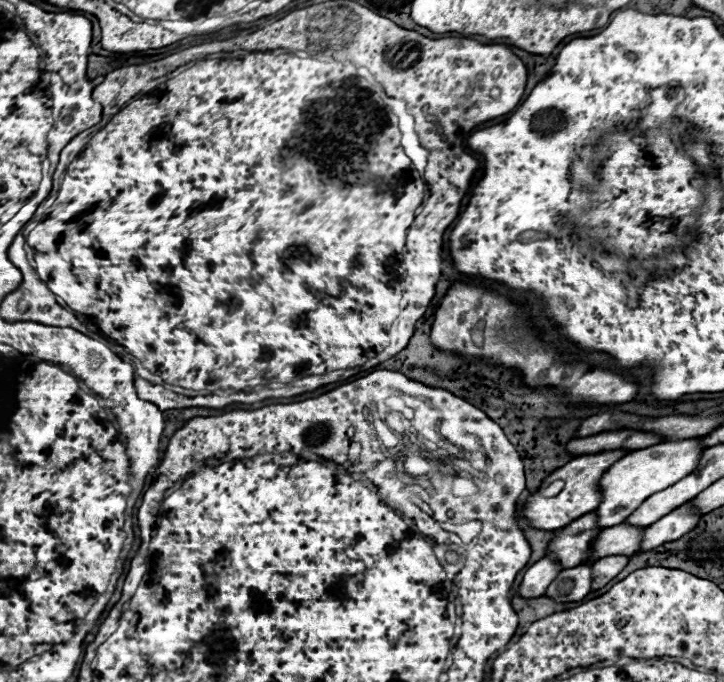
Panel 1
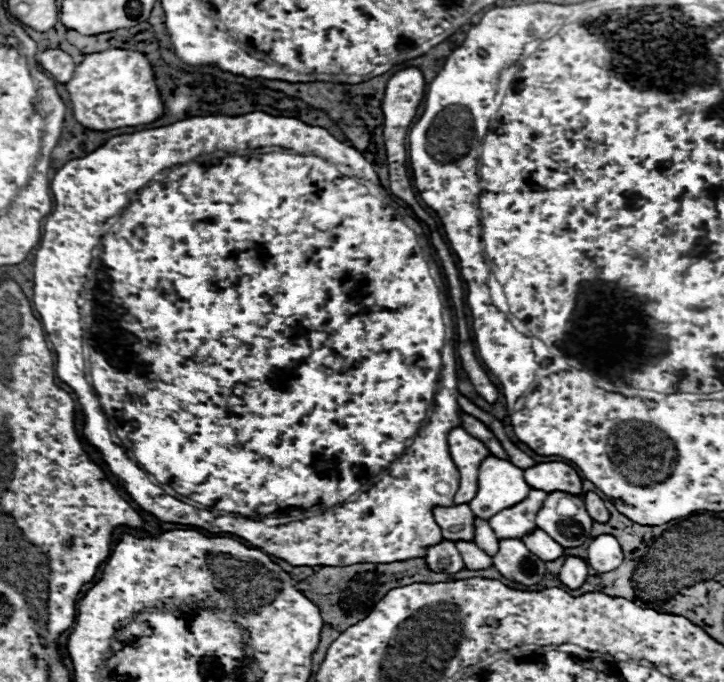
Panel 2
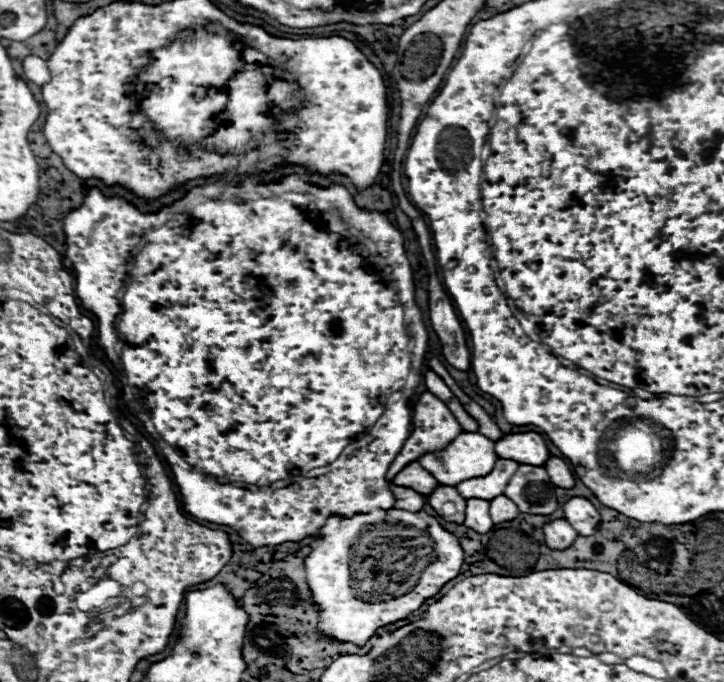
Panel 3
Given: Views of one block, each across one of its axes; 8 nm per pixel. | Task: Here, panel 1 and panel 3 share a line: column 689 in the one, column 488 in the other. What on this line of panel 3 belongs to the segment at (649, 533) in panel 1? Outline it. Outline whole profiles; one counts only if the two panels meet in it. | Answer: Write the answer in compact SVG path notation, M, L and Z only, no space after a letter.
M476 498L466 500L464 526L476 530L478 534L488 534L494 528L494 522L490 518L490 504L486 500L476 500Z

